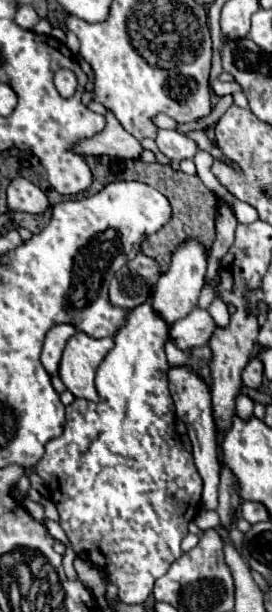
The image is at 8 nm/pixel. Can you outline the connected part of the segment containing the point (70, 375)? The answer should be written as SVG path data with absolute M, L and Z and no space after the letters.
M76 331L68 341L62 361L60 379L74 397L82 397L98 403L100 395L94 387L94 375L100 361L114 347L112 339L92 339L82 331Z

